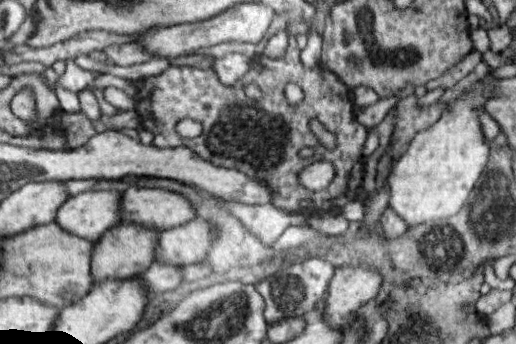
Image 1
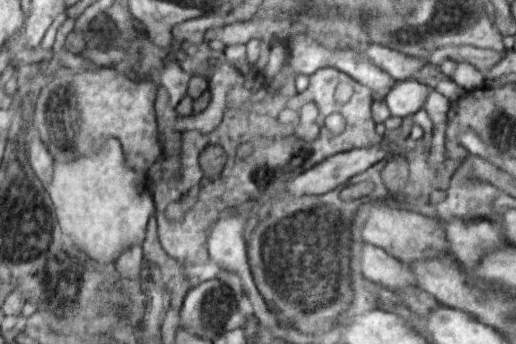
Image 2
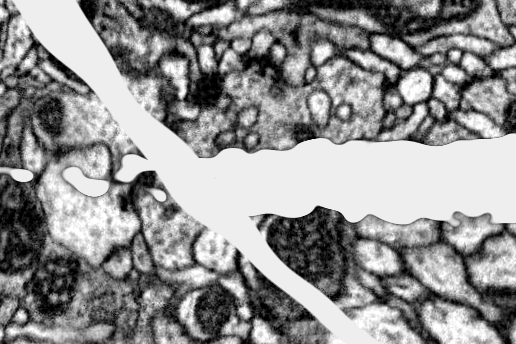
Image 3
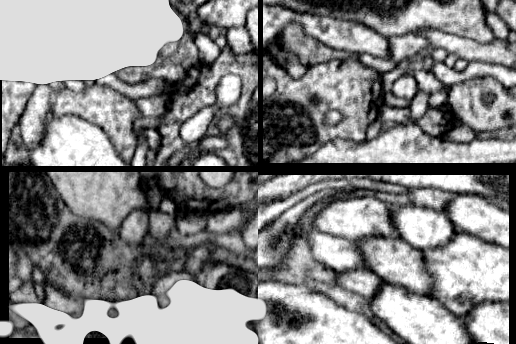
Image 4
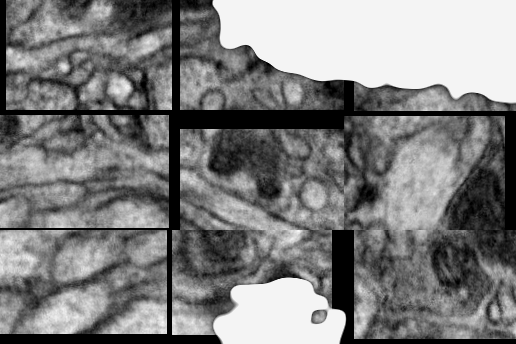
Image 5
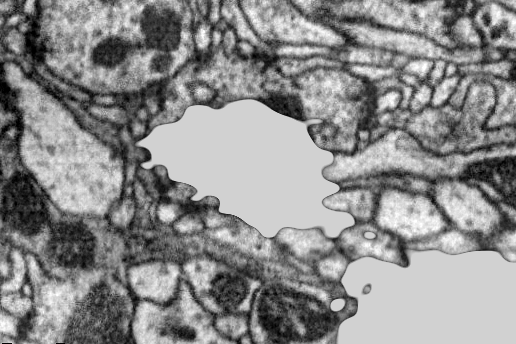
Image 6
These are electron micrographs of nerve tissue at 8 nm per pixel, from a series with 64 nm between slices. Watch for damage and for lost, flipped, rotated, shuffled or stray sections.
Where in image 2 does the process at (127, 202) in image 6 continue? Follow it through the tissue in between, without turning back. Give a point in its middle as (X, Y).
(130, 264)

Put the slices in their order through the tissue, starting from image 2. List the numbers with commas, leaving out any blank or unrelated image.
2, 3, 5, 4, 1, 6

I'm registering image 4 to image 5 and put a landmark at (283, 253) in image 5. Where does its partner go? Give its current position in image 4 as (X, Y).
(234, 254)

